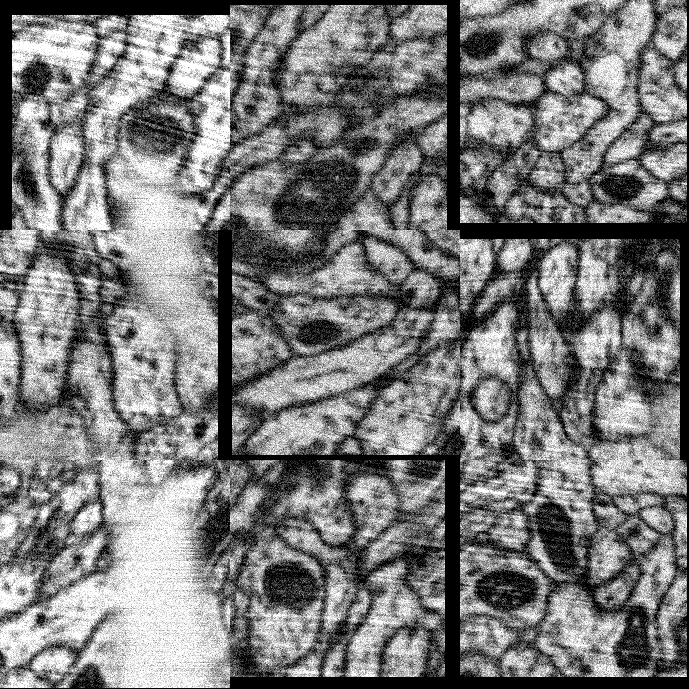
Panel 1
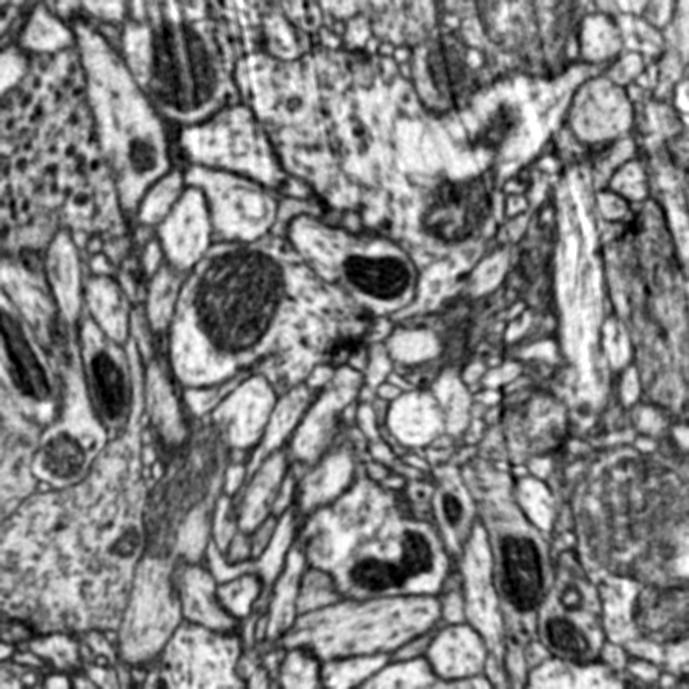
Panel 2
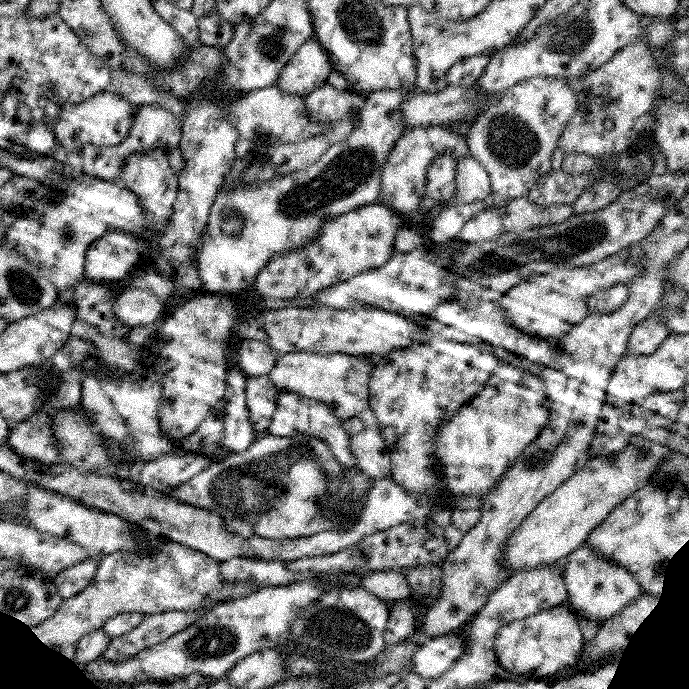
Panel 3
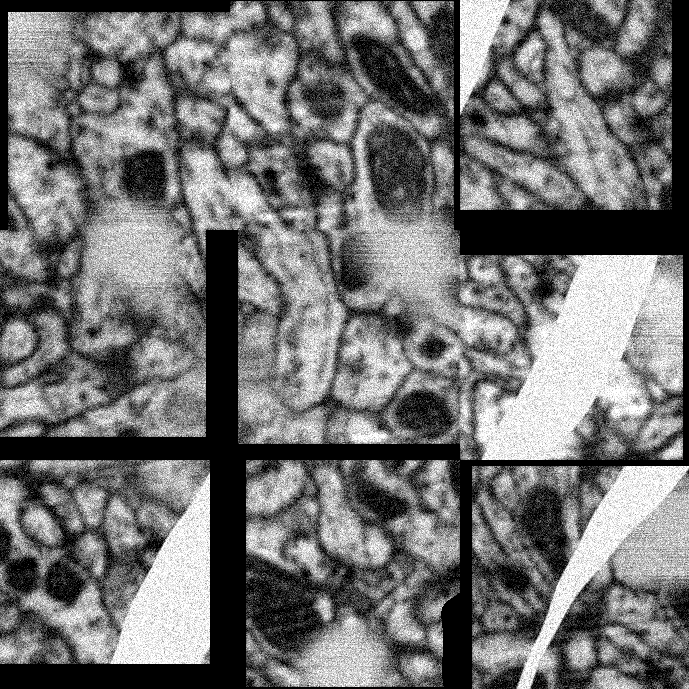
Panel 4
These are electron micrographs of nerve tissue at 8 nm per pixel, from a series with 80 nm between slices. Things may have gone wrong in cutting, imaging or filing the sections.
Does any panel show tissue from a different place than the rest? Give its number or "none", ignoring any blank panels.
2

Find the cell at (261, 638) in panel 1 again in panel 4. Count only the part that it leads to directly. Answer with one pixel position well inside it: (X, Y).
(424, 411)

